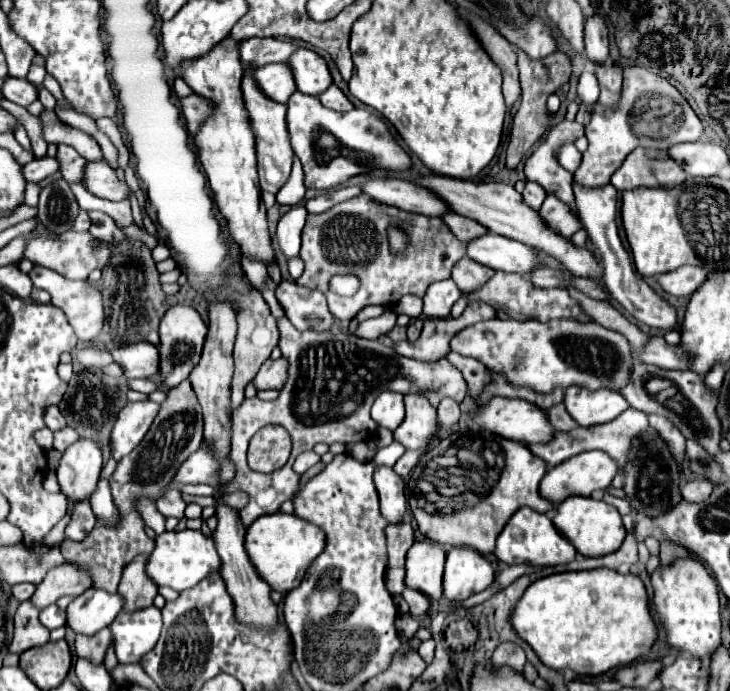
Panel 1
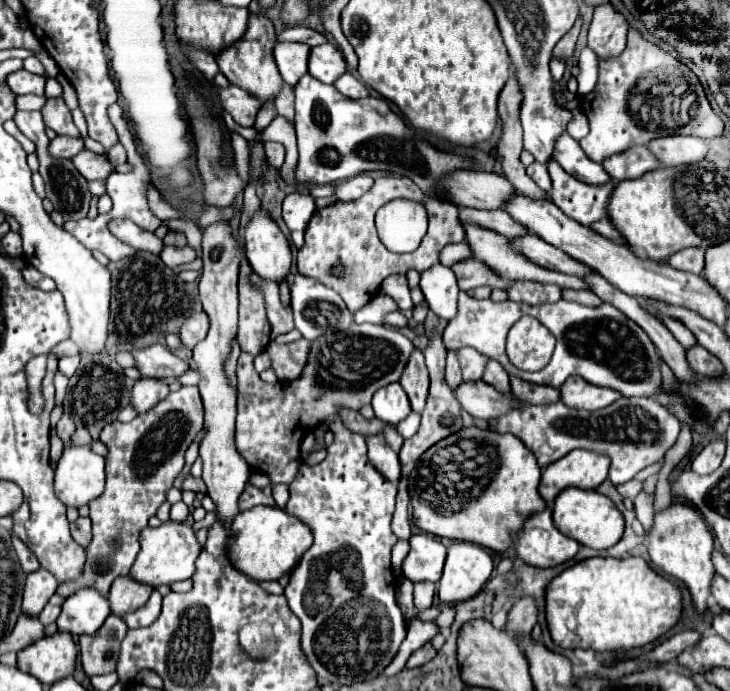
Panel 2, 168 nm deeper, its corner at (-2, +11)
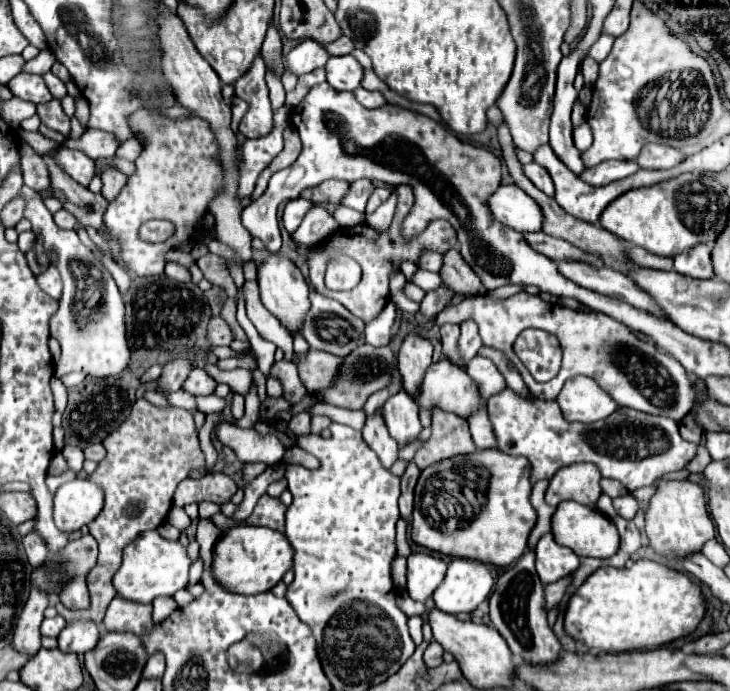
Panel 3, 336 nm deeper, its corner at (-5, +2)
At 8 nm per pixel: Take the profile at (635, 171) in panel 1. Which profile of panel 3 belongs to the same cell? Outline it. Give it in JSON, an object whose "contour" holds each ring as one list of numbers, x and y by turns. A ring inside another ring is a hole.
{"contour":[[610,160,610,162,602,162,594,168,588,168,582,174,582,180,592,186,606,186,610,182,616,182,620,178,628,178,630,174,636,174,638,170,640,170,640,166,636,160,630,160,630,162]]}

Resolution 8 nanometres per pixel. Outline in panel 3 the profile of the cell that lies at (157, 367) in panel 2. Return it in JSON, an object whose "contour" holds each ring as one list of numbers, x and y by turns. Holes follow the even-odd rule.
{"contour":[[192,368,182,390,190,392,190,394,212,394,216,388,216,382,214,378,204,370,204,368]]}

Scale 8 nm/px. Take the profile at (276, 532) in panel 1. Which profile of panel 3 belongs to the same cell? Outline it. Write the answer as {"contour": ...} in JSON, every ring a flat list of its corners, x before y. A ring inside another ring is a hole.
{"contour":[[240,524,236,528,226,530,218,538,214,546,212,572,216,580,230,592,260,594,272,590,282,580,282,576,292,568,292,564,294,564,294,546,290,546,290,540,282,532,264,526]]}

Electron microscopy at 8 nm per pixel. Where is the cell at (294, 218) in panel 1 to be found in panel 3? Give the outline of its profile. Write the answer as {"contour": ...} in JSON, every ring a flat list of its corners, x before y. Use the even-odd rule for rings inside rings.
{"contour":[[296,198,296,200,290,200,284,208,284,216,282,216,282,224,284,228,294,234,296,228,300,226,300,222,304,220,304,216,308,214,308,210,312,208,314,204,310,200,304,200,304,198]]}

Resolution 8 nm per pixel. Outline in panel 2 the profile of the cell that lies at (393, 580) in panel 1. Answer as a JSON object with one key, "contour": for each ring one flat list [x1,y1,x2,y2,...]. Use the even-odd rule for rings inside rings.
{"contour":[[399,539,395,545,393,545,393,569,401,567,403,559,407,557,409,553,409,541,407,539]]}

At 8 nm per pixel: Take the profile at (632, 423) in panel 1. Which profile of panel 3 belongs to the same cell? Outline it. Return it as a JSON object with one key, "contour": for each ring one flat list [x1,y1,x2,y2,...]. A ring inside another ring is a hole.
{"contour":[[504,388,502,392,488,398,488,416,492,422,492,430,498,442,498,450,514,456,524,456,532,464,532,482,538,480,550,480,556,470,576,464,576,462,592,462,600,468,604,478,618,480,628,492,634,492,642,486,652,486,656,478,662,474,682,470,692,456,696,454,696,444,686,442,680,432,678,424,672,418,666,416,652,416,646,412,638,412,632,408,618,408,610,418,598,420,594,424,582,424,582,422,566,422,562,418,558,402,544,402,544,400,524,400,514,390]]}

